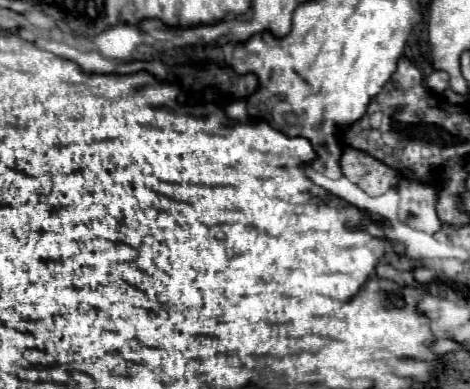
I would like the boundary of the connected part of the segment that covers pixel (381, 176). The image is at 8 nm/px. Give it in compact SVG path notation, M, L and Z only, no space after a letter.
M343 144L339 166L341 172L369 196L381 196L399 182L399 172L347 144Z

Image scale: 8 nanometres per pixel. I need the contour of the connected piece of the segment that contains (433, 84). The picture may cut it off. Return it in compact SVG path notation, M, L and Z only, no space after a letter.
M441 70L433 72L433 74L427 78L427 88L431 88L433 92L439 92L439 94L441 94L447 86L449 86L449 74L445 74L445 72L441 72Z

